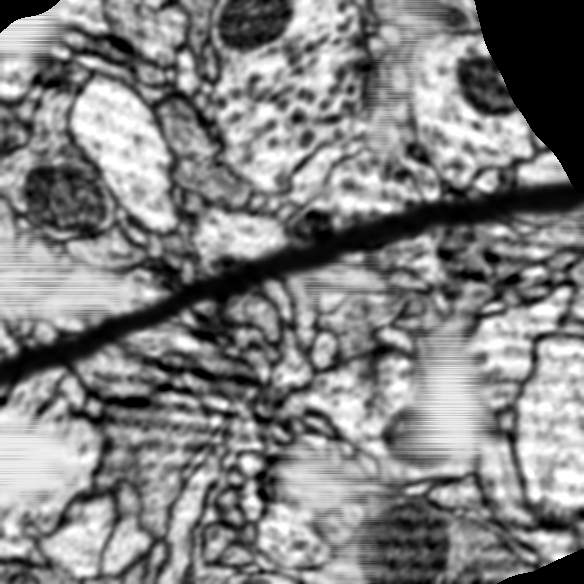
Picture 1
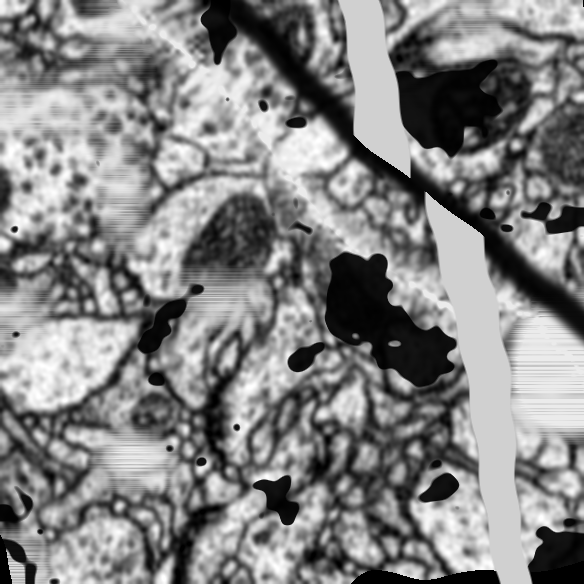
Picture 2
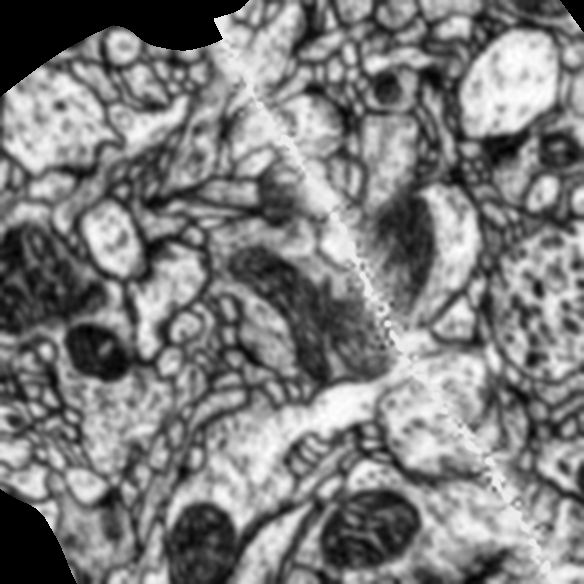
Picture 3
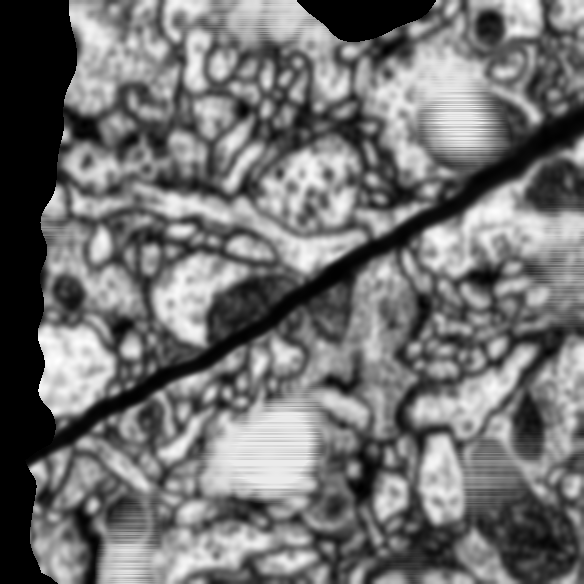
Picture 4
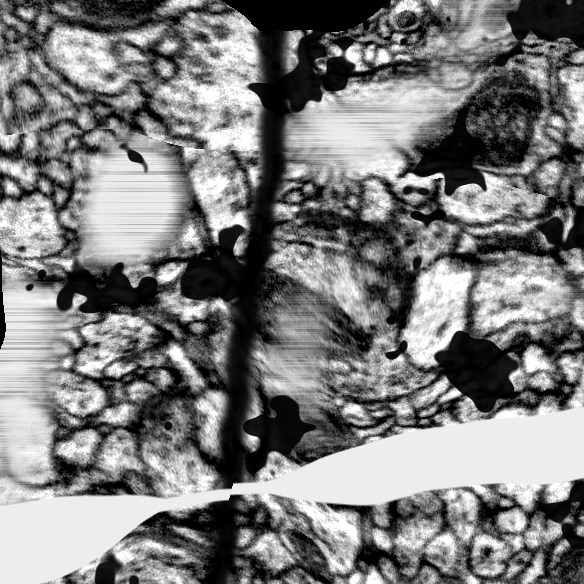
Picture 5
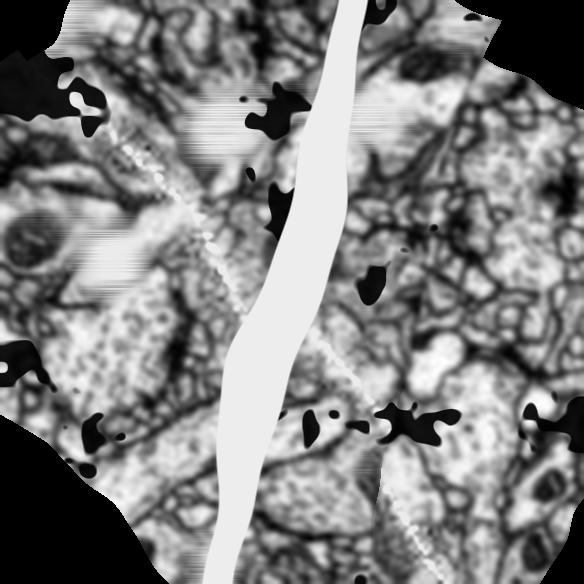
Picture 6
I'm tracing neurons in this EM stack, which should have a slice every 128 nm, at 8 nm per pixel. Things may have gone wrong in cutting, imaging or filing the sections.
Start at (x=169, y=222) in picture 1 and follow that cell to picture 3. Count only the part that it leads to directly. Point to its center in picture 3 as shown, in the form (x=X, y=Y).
(x=511, y=83)

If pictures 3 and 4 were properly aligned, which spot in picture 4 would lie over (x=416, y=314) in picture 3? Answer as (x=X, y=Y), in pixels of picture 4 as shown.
(x=278, y=267)

